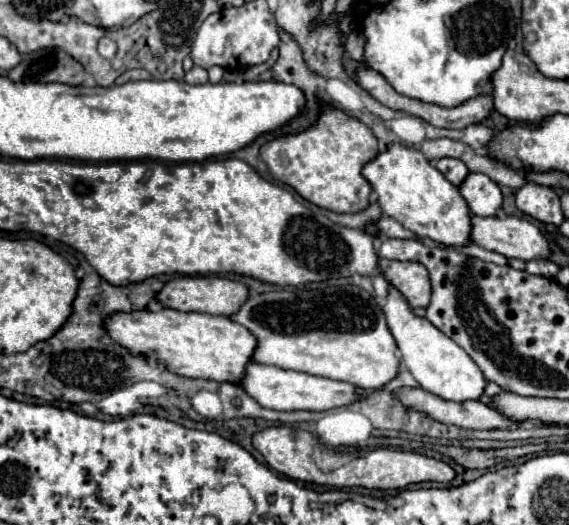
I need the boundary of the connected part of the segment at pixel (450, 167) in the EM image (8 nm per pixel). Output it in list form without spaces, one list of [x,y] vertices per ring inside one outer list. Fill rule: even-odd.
[[[440,158],[440,160],[434,160],[434,166],[446,176],[448,182],[452,182],[454,186],[458,186],[466,176],[468,176],[468,168],[462,160],[456,160],[456,158]]]

